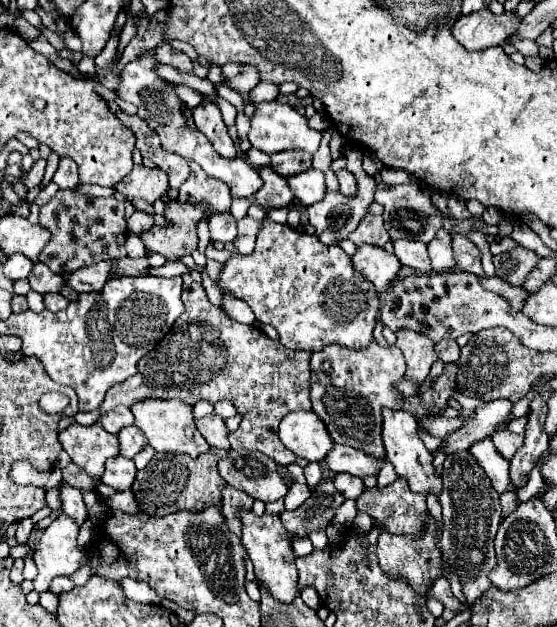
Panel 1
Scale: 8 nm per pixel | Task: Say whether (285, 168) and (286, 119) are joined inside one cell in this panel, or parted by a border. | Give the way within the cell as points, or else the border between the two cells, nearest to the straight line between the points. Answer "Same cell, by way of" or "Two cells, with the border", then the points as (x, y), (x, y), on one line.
Two cells, with the border (273, 157), (274, 155), (281, 154), (282, 151), (295, 151), (298, 149), (301, 149), (312, 155)

